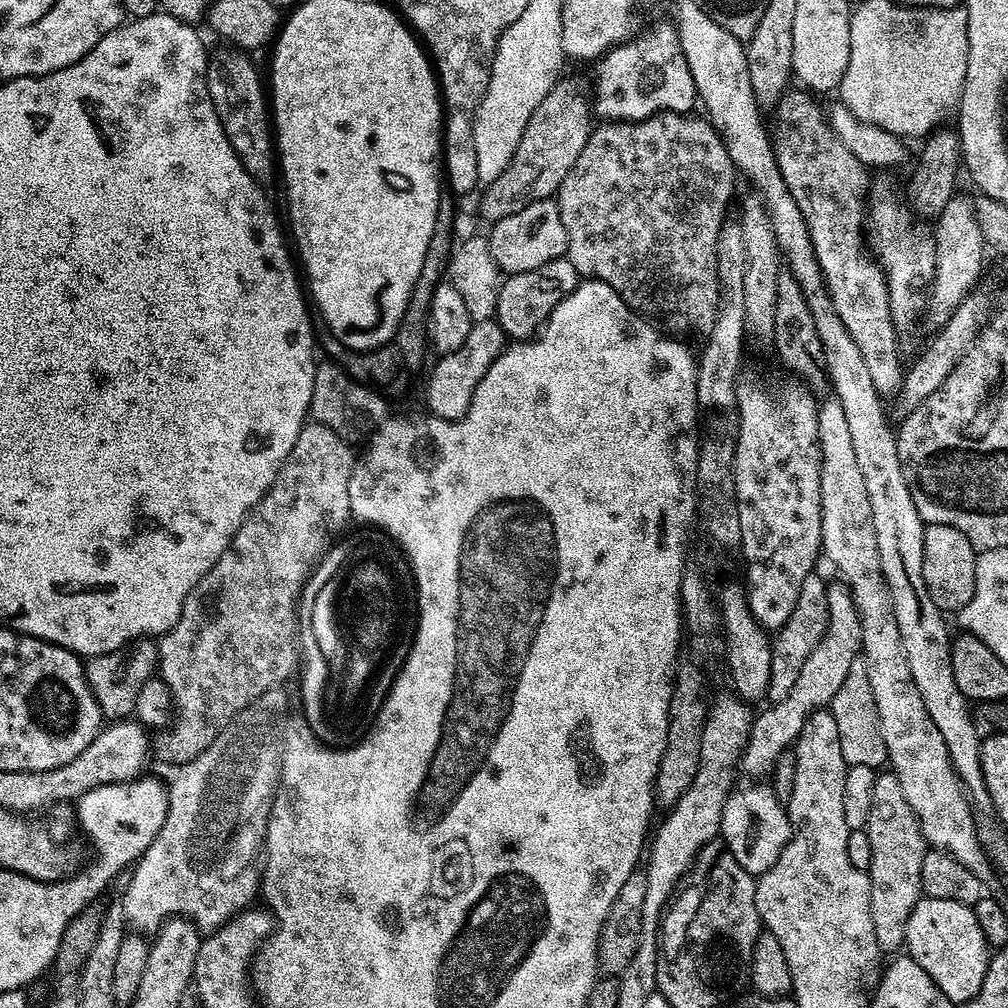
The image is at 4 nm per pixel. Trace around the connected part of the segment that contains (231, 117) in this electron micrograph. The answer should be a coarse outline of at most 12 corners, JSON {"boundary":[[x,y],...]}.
{"boundary":[[247,51],[208,57],[214,110],[242,166],[277,167],[266,88]]}

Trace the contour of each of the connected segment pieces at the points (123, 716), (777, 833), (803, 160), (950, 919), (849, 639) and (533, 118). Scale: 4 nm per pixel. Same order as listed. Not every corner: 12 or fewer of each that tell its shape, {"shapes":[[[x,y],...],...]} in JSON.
{"shapes":[[[148,638],[91,657],[84,673],[100,713],[129,719],[157,675]],[[767,783],[737,787],[719,839],[738,866],[771,870],[793,827]],[[807,91],[774,109],[782,178],[874,388],[899,397],[870,170]],[[922,898],[907,955],[957,1006],[982,990],[975,911]],[[828,584],[828,628],[794,690],[752,722],[739,771],[764,778],[861,659],[860,611]],[[557,80],[510,166],[484,190],[488,222],[553,199],[588,144],[594,104]]]}

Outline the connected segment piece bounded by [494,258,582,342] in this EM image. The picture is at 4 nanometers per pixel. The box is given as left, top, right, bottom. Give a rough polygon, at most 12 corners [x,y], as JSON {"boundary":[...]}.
{"boundary":[[566,258],[511,273],[494,320],[531,340],[582,277]]}

